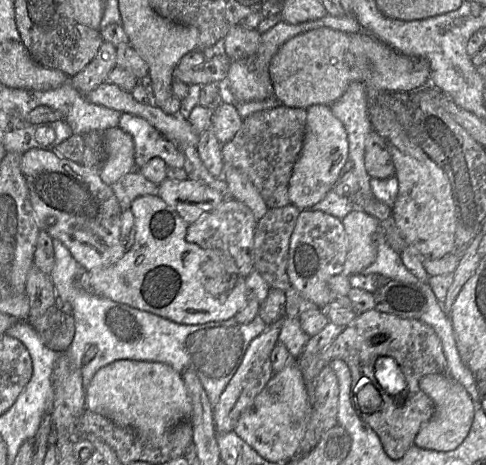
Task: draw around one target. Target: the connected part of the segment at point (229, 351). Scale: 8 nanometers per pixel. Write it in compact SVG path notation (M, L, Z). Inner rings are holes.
M54 238L53 248L55 264L50 274L51 280L57 296L72 305L72 316L75 324L72 343L64 352L70 357L74 366L81 369L84 393L96 372L116 360L152 361L169 365L180 374L184 370L193 370L199 378L212 408L214 408L221 393L239 367L250 342L267 328L267 325L258 316L245 324L238 323L234 317L225 321L213 321L199 325L178 324L152 313L95 295L85 291L80 286L79 278L86 270L73 258L65 245ZM91 345L97 347L97 353L88 364L82 366L83 354Z

